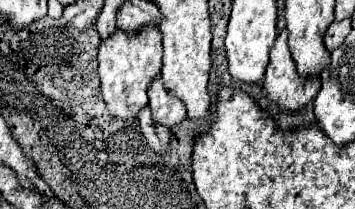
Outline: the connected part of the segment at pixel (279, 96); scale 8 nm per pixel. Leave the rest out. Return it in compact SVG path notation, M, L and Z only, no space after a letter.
M282 29L270 53L268 71L264 75L264 91L274 103L296 111L310 103L320 91L320 79L304 79L294 65L288 49L288 31Z

